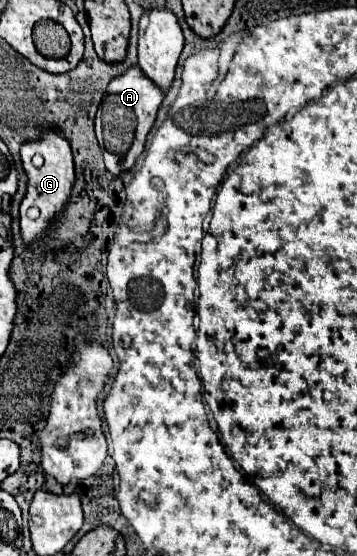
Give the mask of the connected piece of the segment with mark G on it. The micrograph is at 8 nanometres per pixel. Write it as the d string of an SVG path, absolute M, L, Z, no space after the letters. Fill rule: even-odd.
M46 128L38 140L24 142L20 148L20 160L22 160L24 172L28 176L26 196L20 204L20 226L22 226L22 238L26 240L26 244L30 244L50 226L50 220L68 202L72 184L74 184L74 162L72 162L72 152L70 152L70 144L68 144L66 136L56 132L54 128L50 128L50 130ZM38 156L42 158L42 164L34 164L34 158L38 158Z

